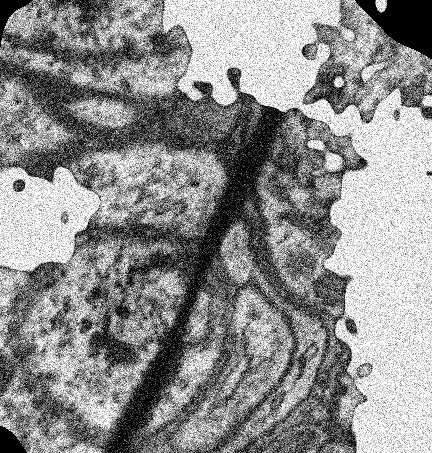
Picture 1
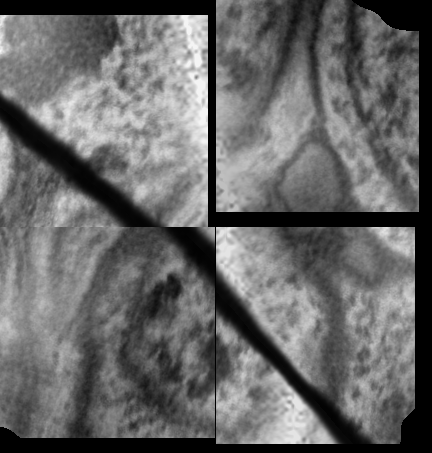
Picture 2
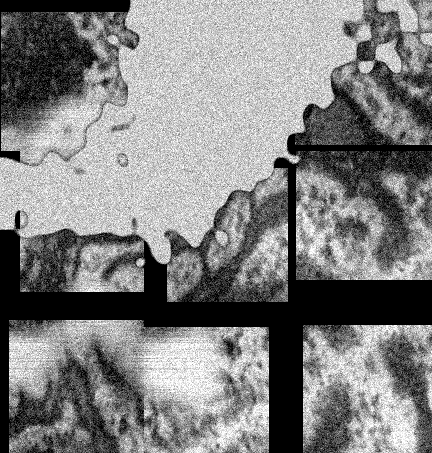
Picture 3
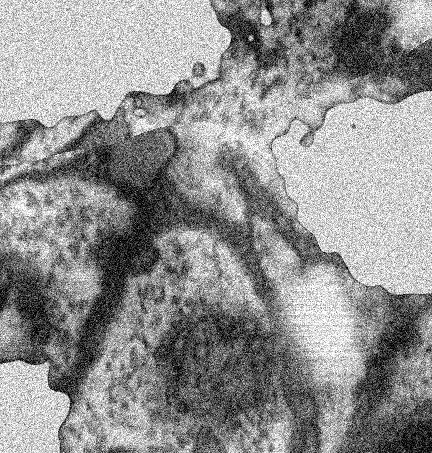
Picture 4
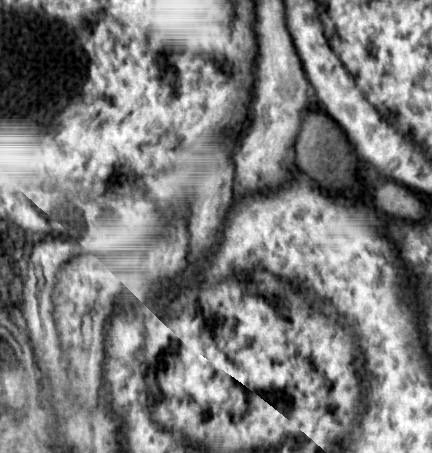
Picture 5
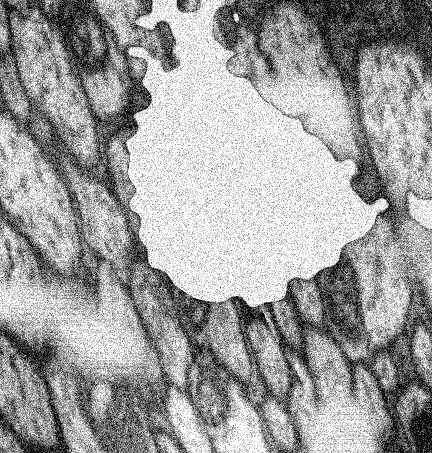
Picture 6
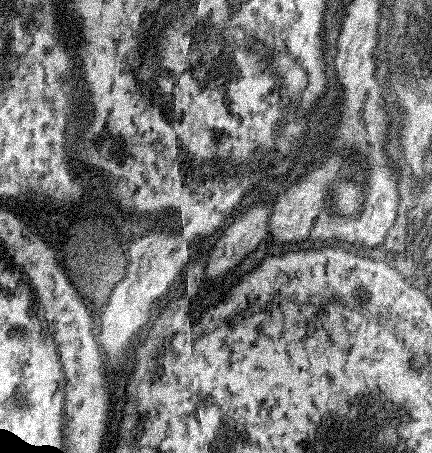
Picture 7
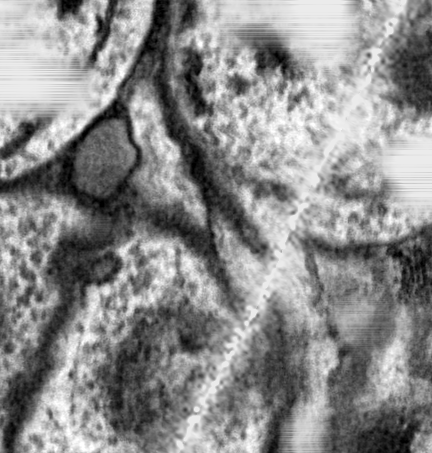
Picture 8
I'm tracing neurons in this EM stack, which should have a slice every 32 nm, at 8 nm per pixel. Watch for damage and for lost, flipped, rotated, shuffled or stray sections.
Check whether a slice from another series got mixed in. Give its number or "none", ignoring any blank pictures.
6

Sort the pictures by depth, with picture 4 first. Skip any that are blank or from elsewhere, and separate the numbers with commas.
4, 8, 7, 3, 2, 5, 1

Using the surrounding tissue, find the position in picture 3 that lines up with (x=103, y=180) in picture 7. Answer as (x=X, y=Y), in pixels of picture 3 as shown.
(x=349, y=195)

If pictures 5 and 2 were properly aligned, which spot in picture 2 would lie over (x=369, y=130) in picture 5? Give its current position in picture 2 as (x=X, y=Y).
(x=363, y=171)

